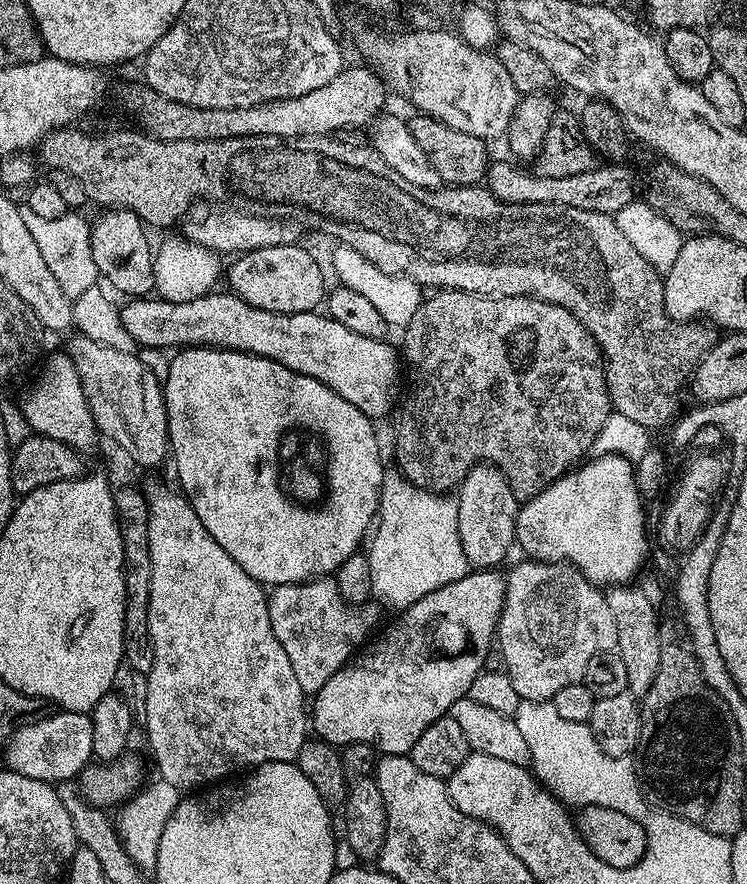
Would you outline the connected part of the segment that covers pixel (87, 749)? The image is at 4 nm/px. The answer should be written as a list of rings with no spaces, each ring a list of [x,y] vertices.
[[[60,710],[46,716],[17,727],[12,739],[4,746],[5,767],[36,781],[59,784],[62,780],[77,777],[91,761],[93,724],[87,713]]]

